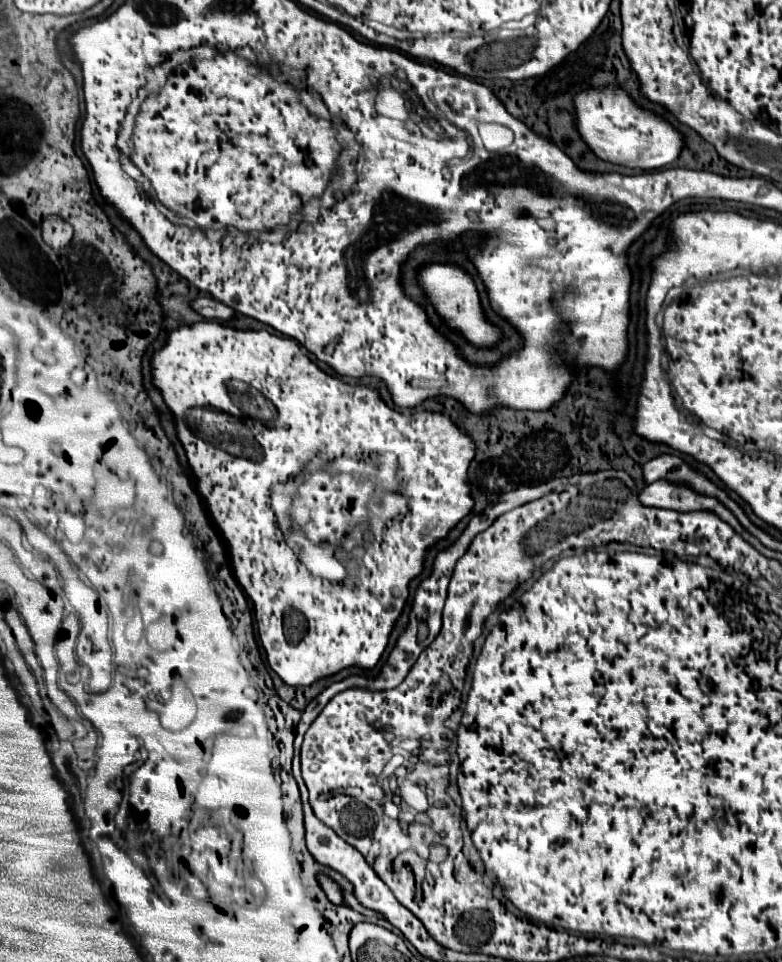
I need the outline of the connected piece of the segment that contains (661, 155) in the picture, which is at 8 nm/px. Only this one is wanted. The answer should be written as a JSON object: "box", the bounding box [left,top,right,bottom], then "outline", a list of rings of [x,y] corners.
{"box":[575,89,683,169],"outline":[[[589,89],[575,97],[577,129],[583,141],[603,161],[633,169],[659,169],[673,163],[683,147],[683,137],[665,119],[637,107],[621,89]]]}

